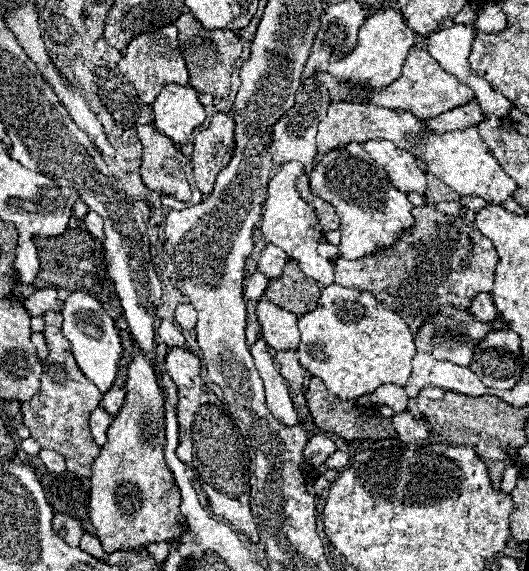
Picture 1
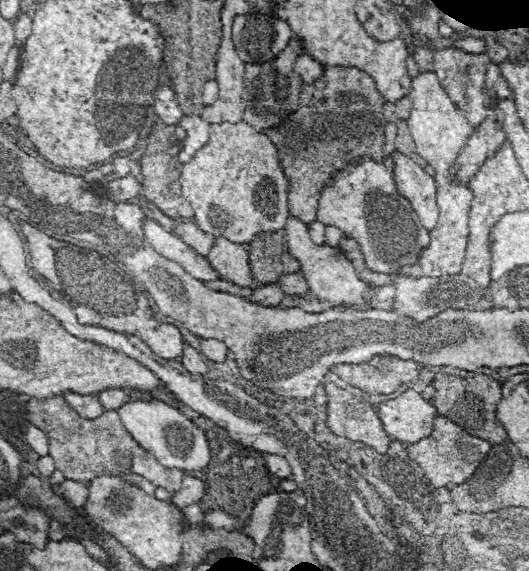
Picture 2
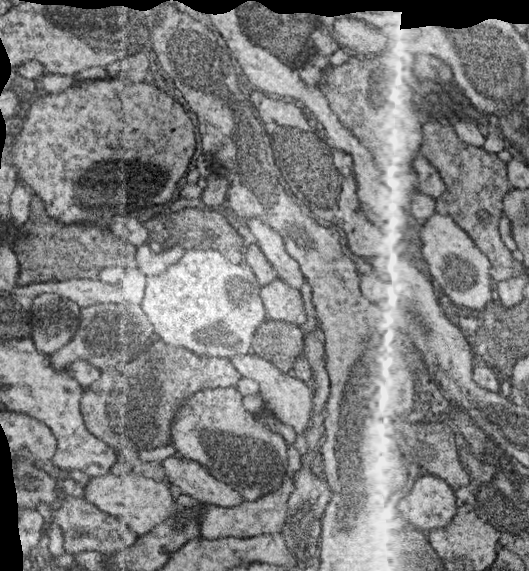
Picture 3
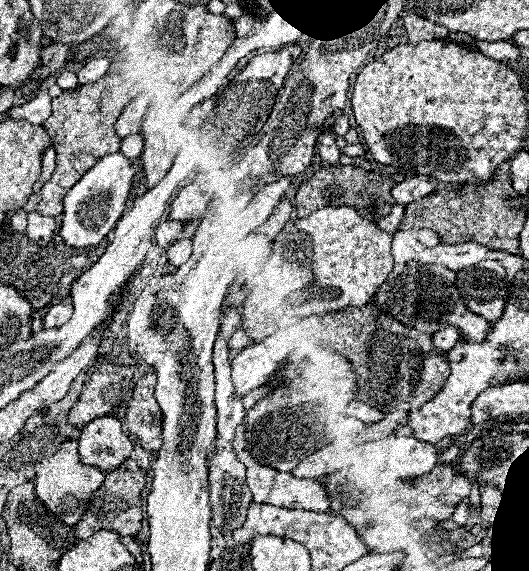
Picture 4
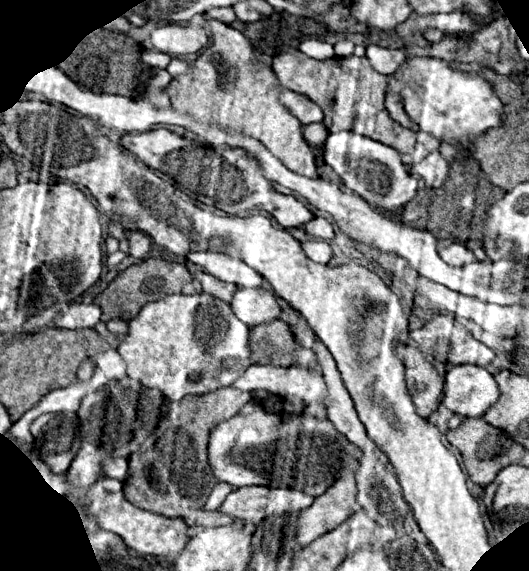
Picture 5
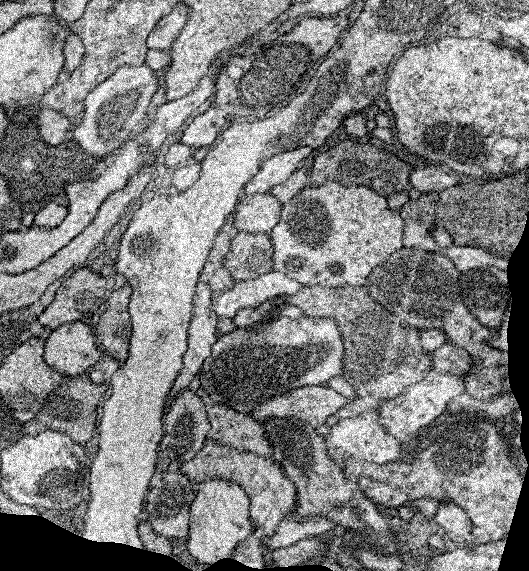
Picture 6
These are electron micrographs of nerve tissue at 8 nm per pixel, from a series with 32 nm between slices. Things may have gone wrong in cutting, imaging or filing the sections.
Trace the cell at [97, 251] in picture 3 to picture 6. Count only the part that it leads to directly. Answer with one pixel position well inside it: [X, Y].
[496, 216]

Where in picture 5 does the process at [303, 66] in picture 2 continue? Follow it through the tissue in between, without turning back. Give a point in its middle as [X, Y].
[117, 469]

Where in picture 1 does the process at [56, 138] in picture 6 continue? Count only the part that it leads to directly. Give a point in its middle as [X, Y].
[47, 298]

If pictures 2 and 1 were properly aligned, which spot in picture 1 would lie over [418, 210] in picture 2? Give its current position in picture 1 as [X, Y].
[379, 159]

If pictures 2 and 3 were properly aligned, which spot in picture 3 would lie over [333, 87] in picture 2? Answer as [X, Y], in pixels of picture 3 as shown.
[103, 397]

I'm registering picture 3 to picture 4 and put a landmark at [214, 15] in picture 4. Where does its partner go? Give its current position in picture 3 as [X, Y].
[339, 68]

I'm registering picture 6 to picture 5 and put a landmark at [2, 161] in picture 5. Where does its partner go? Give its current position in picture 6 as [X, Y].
[468, 10]

